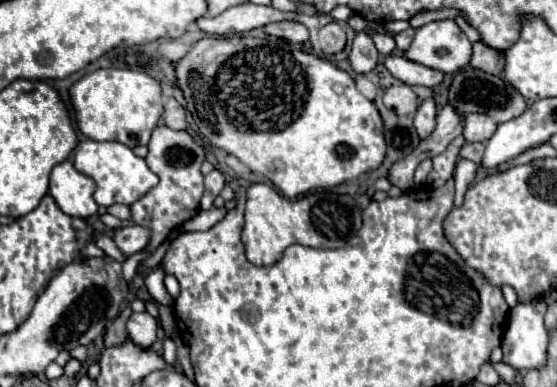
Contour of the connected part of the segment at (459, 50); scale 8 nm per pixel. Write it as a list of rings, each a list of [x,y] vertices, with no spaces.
[[[452,19],[432,21],[416,29],[412,45],[404,51],[406,59],[444,73],[466,67],[468,55],[472,55],[472,43]]]

